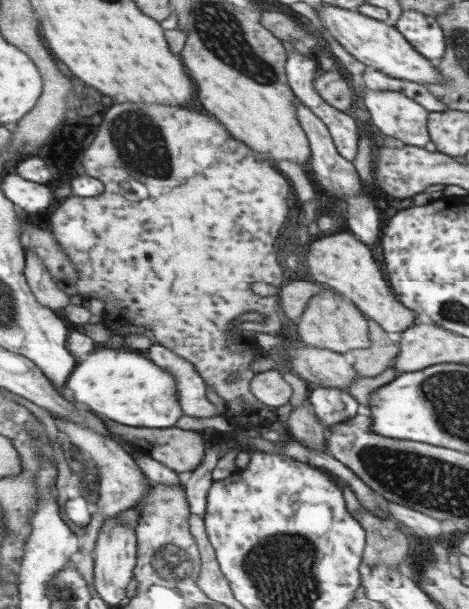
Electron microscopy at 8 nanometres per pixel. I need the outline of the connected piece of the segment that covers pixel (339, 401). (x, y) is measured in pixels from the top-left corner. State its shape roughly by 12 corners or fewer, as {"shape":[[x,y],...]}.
{"shape":[[310,386],[306,400],[326,430],[361,409],[346,390]]}

